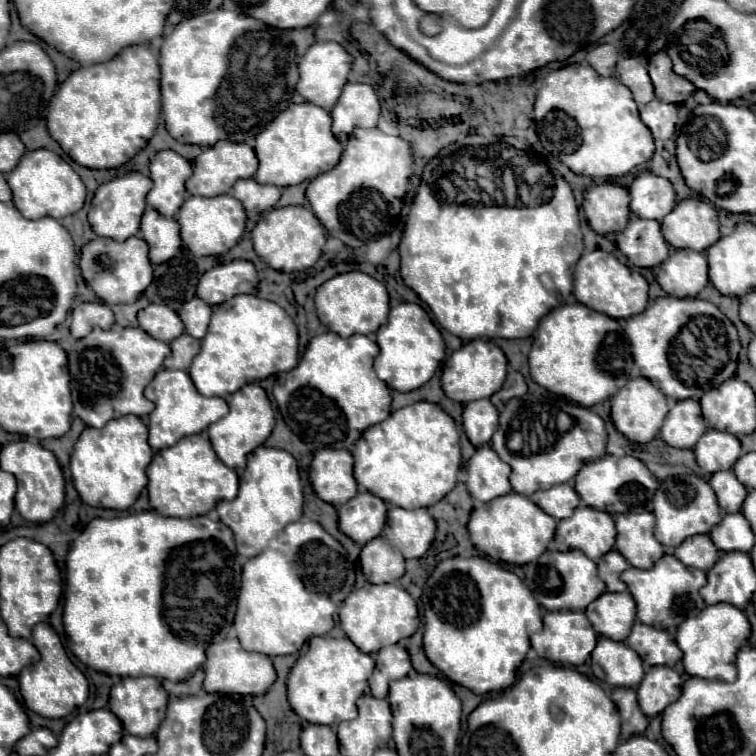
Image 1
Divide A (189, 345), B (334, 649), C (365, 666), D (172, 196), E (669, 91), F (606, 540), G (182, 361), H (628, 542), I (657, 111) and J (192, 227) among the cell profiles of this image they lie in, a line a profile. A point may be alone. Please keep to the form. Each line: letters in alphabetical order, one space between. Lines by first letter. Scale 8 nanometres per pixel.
A G
B C
D
E
F
H
I
J

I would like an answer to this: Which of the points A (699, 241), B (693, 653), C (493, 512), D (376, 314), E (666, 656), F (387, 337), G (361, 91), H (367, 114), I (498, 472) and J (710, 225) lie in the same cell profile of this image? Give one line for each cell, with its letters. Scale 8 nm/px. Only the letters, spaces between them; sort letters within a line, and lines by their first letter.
A J
B
C
D
E
F
G H
I

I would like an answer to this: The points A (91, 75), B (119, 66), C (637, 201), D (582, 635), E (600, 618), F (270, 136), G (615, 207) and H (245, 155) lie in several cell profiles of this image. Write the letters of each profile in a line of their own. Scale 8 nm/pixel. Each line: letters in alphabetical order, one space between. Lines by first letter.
A B
C
D
E
F
G
H

